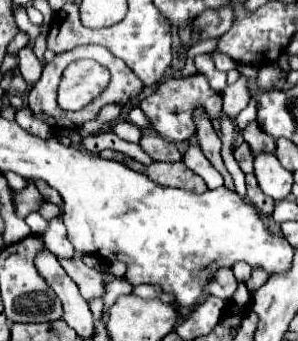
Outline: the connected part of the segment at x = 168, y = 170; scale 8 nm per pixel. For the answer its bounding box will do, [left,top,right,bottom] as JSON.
[100,150,206,194]

